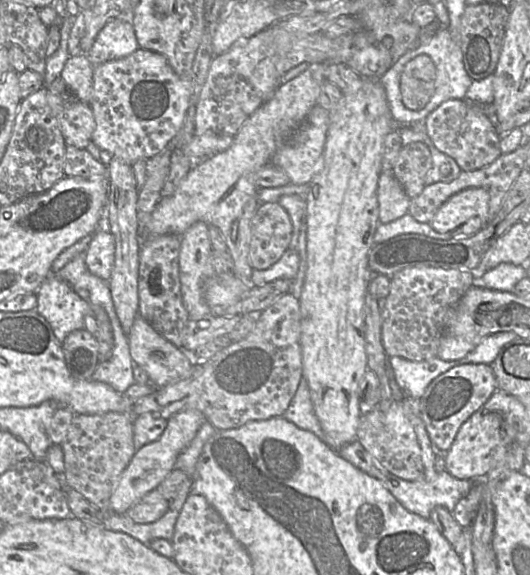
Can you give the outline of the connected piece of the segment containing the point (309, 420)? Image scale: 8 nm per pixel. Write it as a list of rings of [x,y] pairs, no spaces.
[[[302,377],[296,393],[282,417],[297,427],[312,432],[326,443],[326,436],[315,414],[309,385],[304,377]]]

